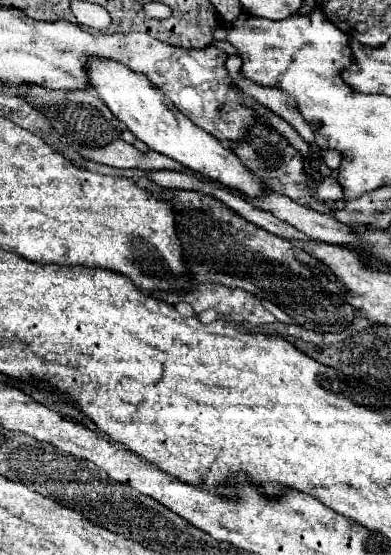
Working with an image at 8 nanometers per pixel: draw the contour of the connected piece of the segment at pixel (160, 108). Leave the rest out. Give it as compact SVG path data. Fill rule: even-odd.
M100 57L86 59L86 73L98 97L136 135L136 139L144 141L152 151L158 151L182 163L184 167L190 167L192 171L198 171L232 189L236 187L236 191L242 191L246 197L258 197L264 191L260 179L256 179L224 143L208 135L184 113L180 113L180 109L176 109L176 105L158 87L154 87L148 77L124 67L122 63Z

